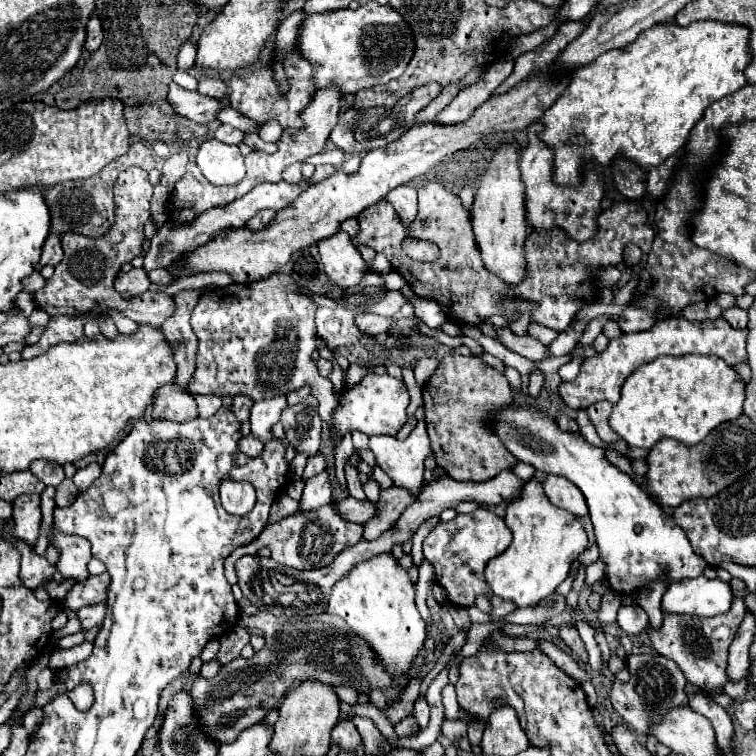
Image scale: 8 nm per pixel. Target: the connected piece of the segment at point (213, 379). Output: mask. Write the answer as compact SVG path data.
M279 272L259 282L229 284L215 292L203 294L191 314L191 326L193 326L193 332L197 334L199 350L197 350L195 372L193 372L193 378L189 380L187 392L191 392L193 396L215 394L221 398L245 394L257 402L257 400L289 394L309 384L313 388L311 394L319 400L319 416L329 426L333 444L339 446L343 436L337 434L337 430L333 430L333 410L337 408L337 398L331 390L331 380L323 378L311 360L311 354L317 348L315 346L315 334L317 334L315 310L317 310L317 304L313 304L313 300L309 300L305 294L299 294L295 282L289 276Z

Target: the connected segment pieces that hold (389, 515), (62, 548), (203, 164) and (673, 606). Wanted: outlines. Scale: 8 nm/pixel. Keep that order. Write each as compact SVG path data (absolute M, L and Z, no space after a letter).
M391 486L387 490L381 490L381 500L379 500L379 514L377 518L371 518L365 524L365 540L375 540L383 532L387 532L395 520L403 514L403 510L417 500L417 494L409 494L409 490L401 490L397 486Z
M51 526L49 542L53 542L53 546L57 546L59 550L59 562L55 566L63 574L63 578L77 578L79 582L85 582L89 578L87 562L91 560L89 540L81 536L61 534Z
M215 138L201 144L195 162L203 176L215 186L231 186L241 182L245 176L245 162L239 148Z
M697 576L691 580L673 582L663 596L663 612L689 616L717 616L731 608L733 592L727 582L719 578L709 580Z

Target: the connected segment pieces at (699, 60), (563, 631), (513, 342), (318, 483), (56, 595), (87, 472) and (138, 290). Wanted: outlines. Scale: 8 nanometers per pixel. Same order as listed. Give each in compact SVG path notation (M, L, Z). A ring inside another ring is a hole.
M701 20L689 26L677 26L675 22L655 24L629 46L609 50L593 60L589 68L585 66L575 72L567 90L541 118L547 126L541 132L541 140L555 150L555 180L559 184L577 184L587 158L595 158L603 166L605 176L611 178L609 164L617 152L639 162L645 170L649 170L649 166L659 166L673 156L689 140L693 126L715 100L729 96L747 84L743 72L753 58L749 34L751 30L747 26L717 20Z
M561 624L561 626L559 626L559 638L561 638L561 640L563 640L575 654L579 654L581 660L587 660L585 644L583 644L583 640L579 638L577 630L573 630L573 626L569 626L569 624Z
M509 328L499 330L499 336L501 336L501 342L503 342L509 350L513 350L513 352L517 352L517 354L521 354L521 356L533 360L533 362L541 362L541 360L549 358L547 346L543 346L539 340L535 340L535 338L531 338L531 336L519 338L519 336L515 336Z
M327 472L315 474L307 480L303 496L301 496L301 506L299 512L307 512L307 510L315 510L323 504L331 502L331 478Z
M51 580L49 584L47 584L47 592L49 592L49 596L53 598L53 600L61 600L61 598L65 598L67 594L69 594L69 590L75 586L77 582L73 582L73 580L63 580L61 584L57 584L55 580Z
M93 462L93 464L89 464L89 466L81 468L81 470L77 470L75 476L73 476L73 482L75 482L77 490L83 492L83 490L87 488L87 484L91 484L99 474L101 474L101 466L99 466L97 462Z
M133 268L129 272L121 272L119 278L115 280L115 290L119 290L119 294L125 296L137 296L147 292L151 286L147 272L143 268Z

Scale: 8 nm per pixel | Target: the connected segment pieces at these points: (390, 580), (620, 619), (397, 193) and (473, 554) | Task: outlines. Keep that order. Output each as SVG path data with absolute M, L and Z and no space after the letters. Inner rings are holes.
M379 554L377 558L359 562L349 574L345 574L335 586L327 602L327 612L341 616L353 632L365 638L375 650L377 658L393 674L395 686L387 690L371 690L371 702L385 710L385 704L399 696L405 688L405 672L411 668L425 640L425 622L415 606L413 582L405 568L395 560L393 554Z
M621 606L619 616L617 616L617 624L621 626L621 630L625 634L631 636L631 634L645 632L645 628L649 626L649 618L641 606Z
M397 186L387 194L387 200L399 210L403 220L413 220L417 216L417 190L413 186Z
M477 508L471 514L457 514L451 522L439 522L423 540L423 554L435 570L437 584L447 592L447 600L455 606L469 608L479 594L491 596L489 584L485 582L485 566L511 544L511 538L511 530L503 518L497 518L485 508Z

